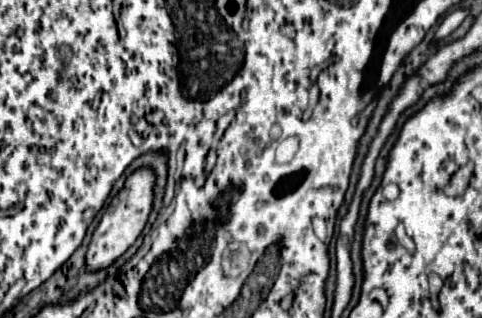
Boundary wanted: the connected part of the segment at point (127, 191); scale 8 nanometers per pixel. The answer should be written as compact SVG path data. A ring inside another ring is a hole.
M137 168L125 180L125 186L119 190L119 194L113 196L113 200L109 202L107 210L101 216L99 226L93 232L93 238L87 250L87 268L91 272L111 266L143 232L153 208L153 188L155 188L155 172L151 168Z

